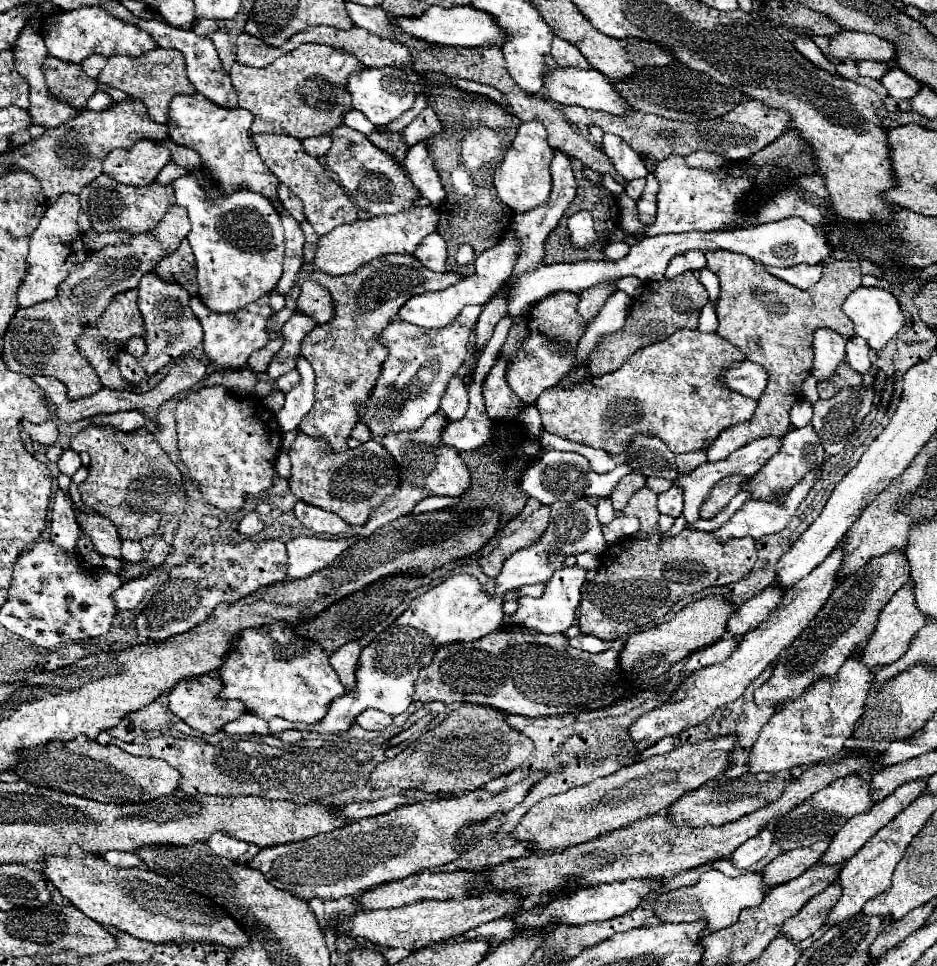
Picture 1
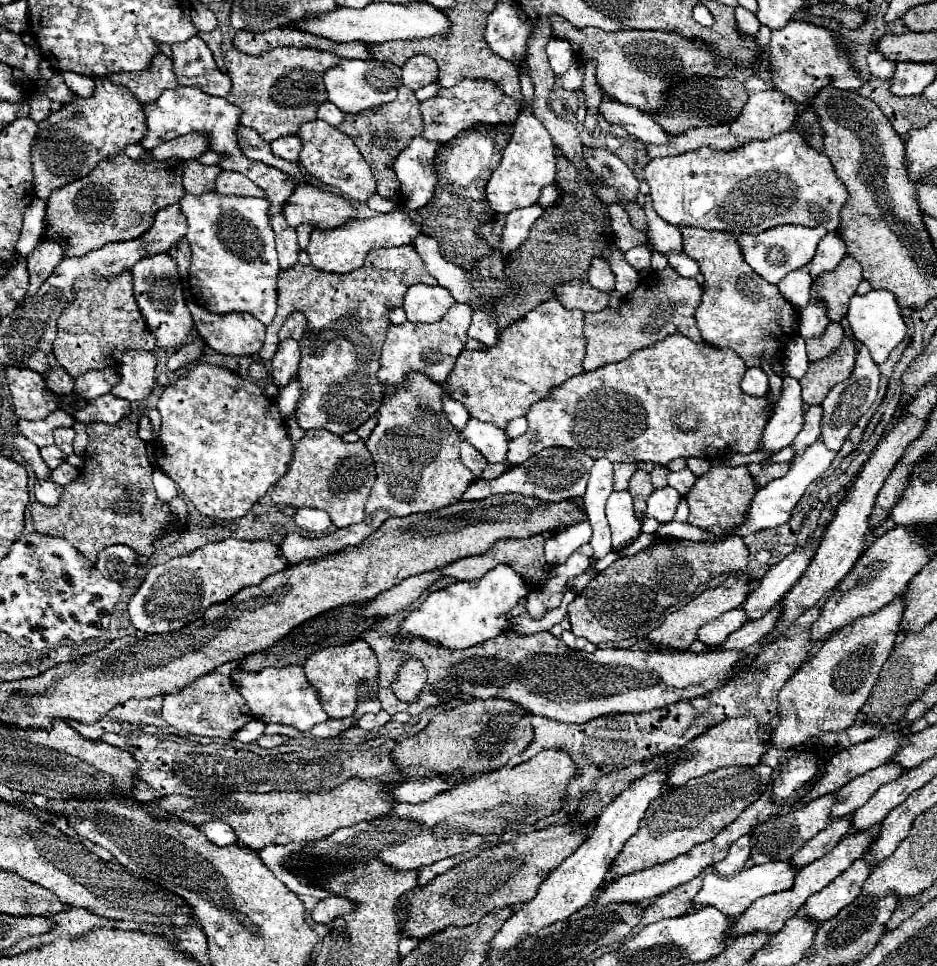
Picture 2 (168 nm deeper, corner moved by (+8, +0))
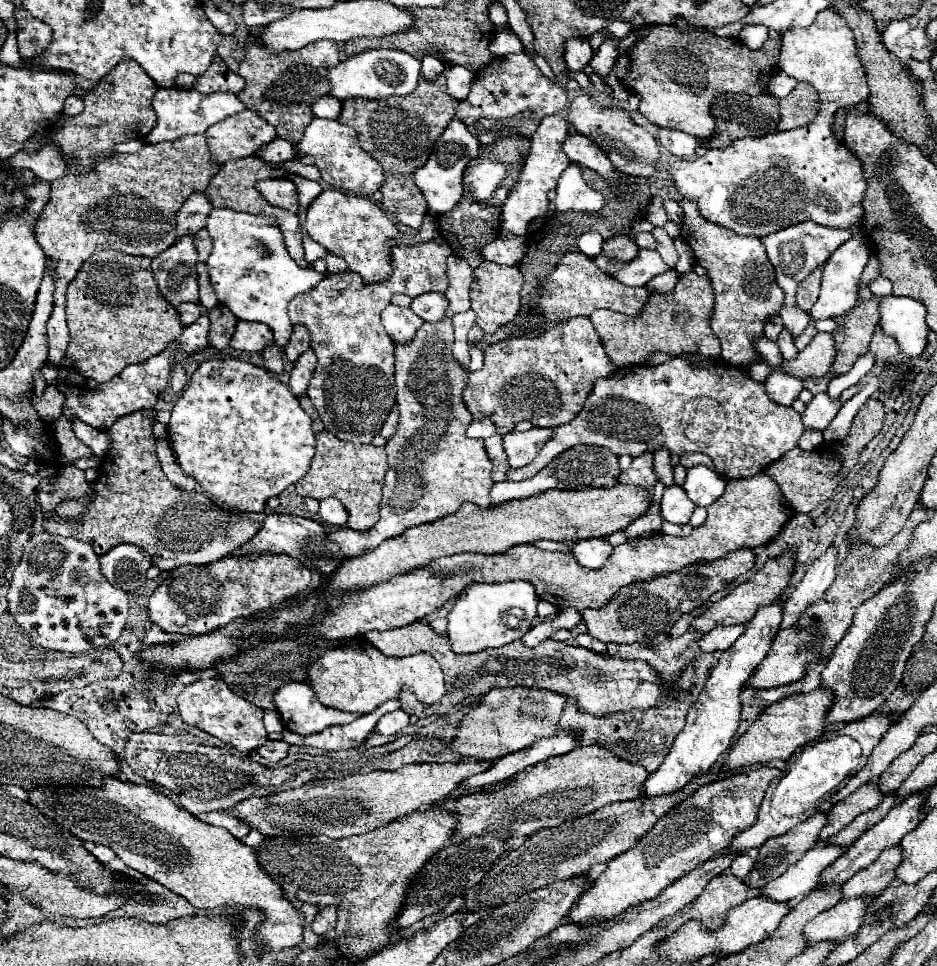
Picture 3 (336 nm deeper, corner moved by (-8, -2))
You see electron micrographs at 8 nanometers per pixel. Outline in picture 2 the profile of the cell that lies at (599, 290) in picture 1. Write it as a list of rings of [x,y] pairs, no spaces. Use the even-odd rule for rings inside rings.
[[[592,259],[590,271],[588,271],[588,283],[600,291],[612,291],[614,289],[614,273],[610,271],[608,261]]]

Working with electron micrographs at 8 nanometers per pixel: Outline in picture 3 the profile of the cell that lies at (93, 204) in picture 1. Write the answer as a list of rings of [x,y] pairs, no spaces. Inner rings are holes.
[[[188,135],[180,137],[176,141],[164,141],[150,145],[146,143],[140,153],[136,155],[110,155],[110,157],[98,157],[94,163],[94,169],[90,173],[78,175],[78,173],[66,173],[62,179],[56,179],[50,183],[50,201],[42,209],[40,219],[34,225],[34,237],[38,245],[42,247],[48,261],[54,263],[54,311],[48,319],[48,359],[54,367],[60,367],[66,347],[70,343],[70,333],[66,325],[66,313],[64,313],[64,295],[68,283],[74,279],[76,271],[82,267],[84,259],[94,255],[96,251],[114,249],[128,255],[146,255],[156,257],[160,251],[172,247],[176,243],[176,213],[184,205],[184,201],[194,191],[204,191],[210,183],[210,179],[220,171],[220,165],[206,143],[204,135]]]

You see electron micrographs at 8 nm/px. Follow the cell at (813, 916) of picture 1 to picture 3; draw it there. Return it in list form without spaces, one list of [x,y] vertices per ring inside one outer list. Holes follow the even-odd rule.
[[[900,845],[884,849],[874,863],[870,863],[862,871],[858,871],[854,877],[850,877],[850,881],[844,883],[842,887],[844,899],[846,897],[852,899],[860,895],[868,895],[868,897],[880,895],[880,891],[884,891],[894,879],[896,867],[902,863],[902,857],[904,855],[902,855]]]

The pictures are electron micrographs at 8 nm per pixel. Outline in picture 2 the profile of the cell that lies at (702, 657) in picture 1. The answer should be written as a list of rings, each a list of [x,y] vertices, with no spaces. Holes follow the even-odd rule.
[[[776,607],[770,609],[762,619],[748,621],[742,629],[738,629],[736,633],[730,633],[724,647],[728,651],[744,649],[746,653],[750,653],[752,649],[756,649],[756,645],[760,645],[760,637],[772,631],[772,625],[776,625]]]

